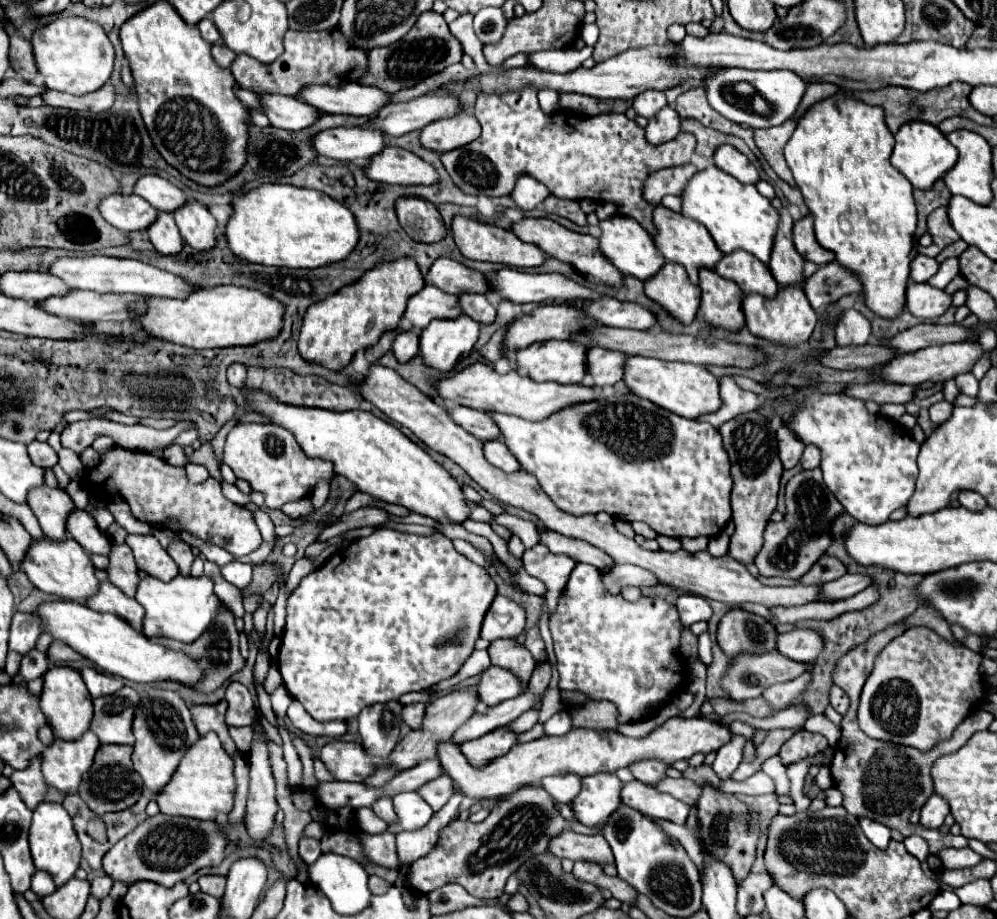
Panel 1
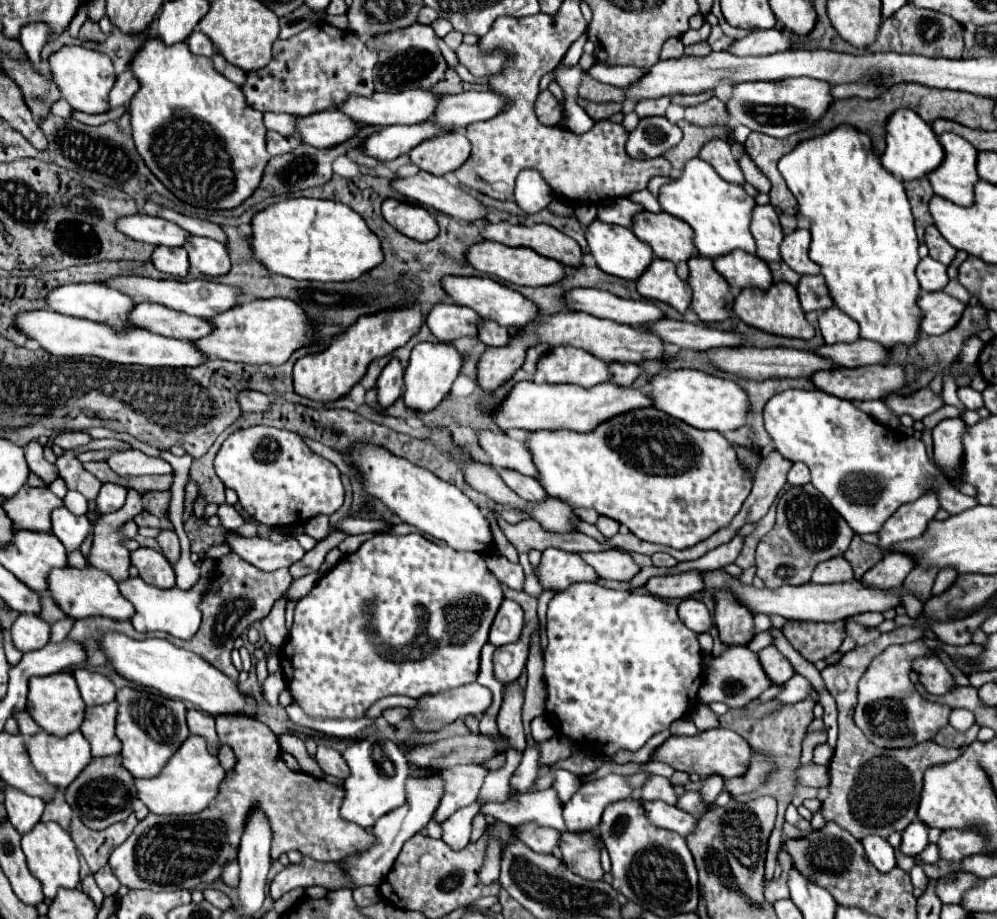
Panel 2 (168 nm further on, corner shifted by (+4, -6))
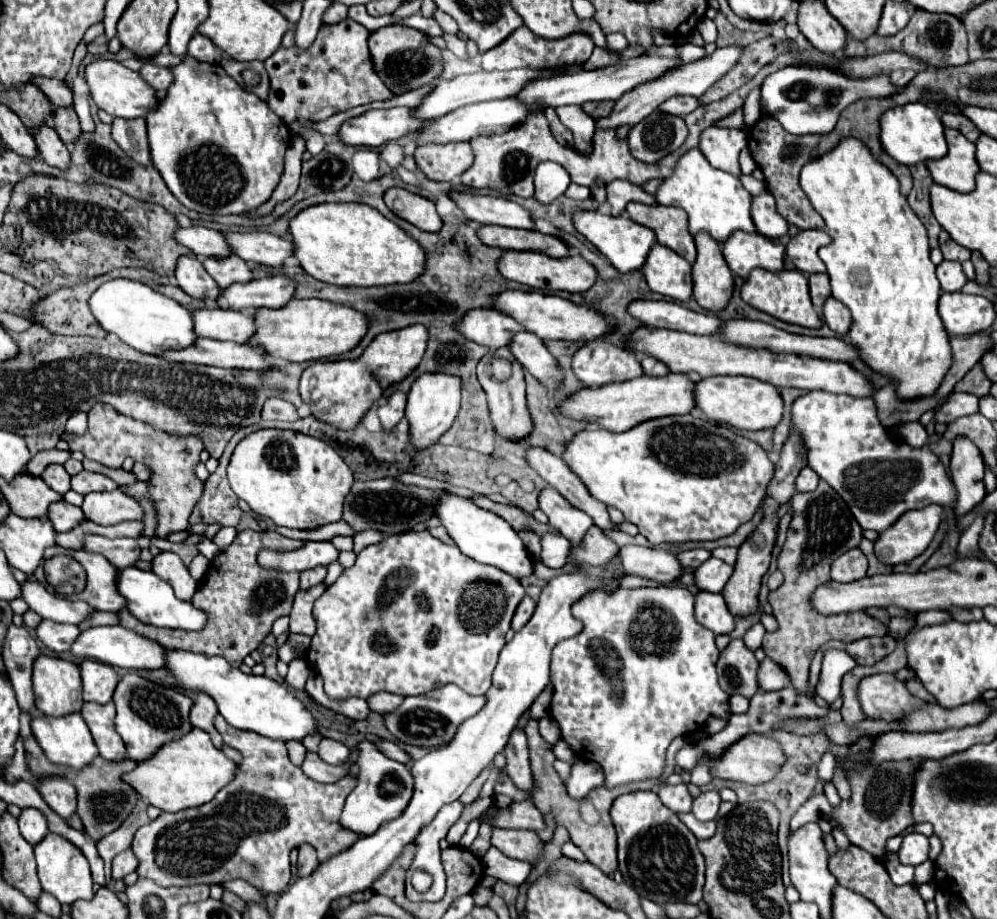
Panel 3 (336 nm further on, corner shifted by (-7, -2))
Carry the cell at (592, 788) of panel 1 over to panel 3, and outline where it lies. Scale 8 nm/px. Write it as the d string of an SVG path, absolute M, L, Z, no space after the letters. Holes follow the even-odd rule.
M658 586L658 588L636 588L636 590L618 588L612 594L602 594L600 590L596 590L592 594L586 594L586 598L578 600L572 606L572 614L574 614L574 618L584 622L584 630L582 630L582 634L574 636L570 640L558 642L552 650L550 682L552 682L554 694L552 694L552 702L550 702L550 718L558 722L558 726L562 730L562 740L578 756L582 756L584 760L590 760L590 762L598 762L602 766L608 788L614 788L618 784L628 784L628 782L636 782L636 780L662 776L662 770L664 770L664 764L666 764L666 750L676 736L692 736L694 732L702 730L702 726L706 724L706 720L710 716L730 720L730 716L732 716L730 694L726 694L718 686L718 674L716 674L716 662L718 662L718 654L720 654L716 644L714 644L716 634L696 622L696 618L694 618L694 596L692 596L690 590L686 590L682 586ZM646 606L648 606L648 628L632 628L638 622L638 614Z

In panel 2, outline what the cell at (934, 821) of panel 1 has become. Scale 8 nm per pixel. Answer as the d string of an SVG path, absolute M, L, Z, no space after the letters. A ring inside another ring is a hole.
M921 820L911 822L911 826L907 826L907 830L903 830L901 852L907 856L919 854L929 844L927 834L929 834L929 826L925 822L921 822Z

